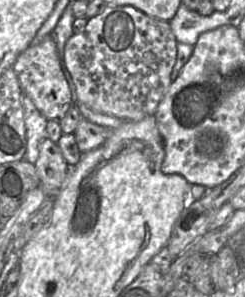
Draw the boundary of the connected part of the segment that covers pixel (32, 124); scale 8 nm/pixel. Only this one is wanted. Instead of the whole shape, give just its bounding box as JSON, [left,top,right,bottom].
[21,89,47,164]

